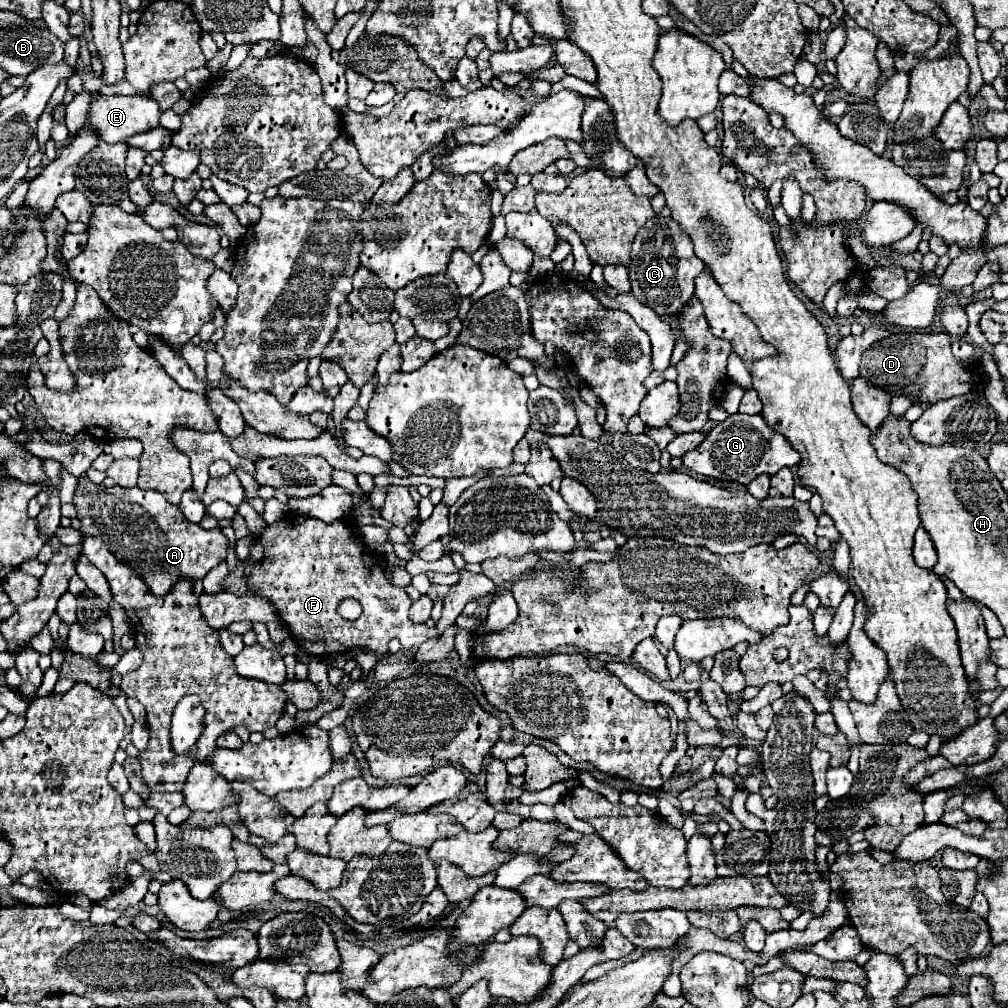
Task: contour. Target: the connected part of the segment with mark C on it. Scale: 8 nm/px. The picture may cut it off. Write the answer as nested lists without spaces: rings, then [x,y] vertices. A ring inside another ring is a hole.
[[[656,215],[652,223],[646,225],[636,235],[636,241],[630,249],[630,293],[654,309],[660,317],[678,317],[684,309],[684,305],[694,295],[694,279],[704,269],[704,263],[694,255],[694,245],[688,235],[682,233],[680,225],[672,217]]]

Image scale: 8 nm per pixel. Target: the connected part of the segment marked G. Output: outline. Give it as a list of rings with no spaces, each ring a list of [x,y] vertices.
[[[730,415],[726,421],[718,423],[702,445],[682,457],[682,465],[698,475],[708,475],[716,481],[734,481],[748,485],[748,481],[758,475],[774,475],[782,467],[796,467],[800,463],[800,453],[786,441],[784,435],[768,429],[762,415]]]

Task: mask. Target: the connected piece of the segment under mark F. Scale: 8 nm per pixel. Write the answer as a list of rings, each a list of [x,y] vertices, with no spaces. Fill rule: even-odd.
[[[290,513],[282,521],[268,525],[260,535],[254,535],[250,557],[238,561],[238,567],[224,577],[222,591],[268,599],[298,645],[310,645],[310,655],[332,655],[346,653],[352,647],[366,647],[382,661],[390,655],[388,643],[392,639],[398,639],[404,649],[412,649],[442,635],[438,629],[410,621],[410,597],[404,589],[390,585],[384,559],[368,549],[358,531],[346,525],[346,521],[324,523]],[[346,597],[362,605],[362,615],[356,621],[346,621],[336,613],[336,607]]]

